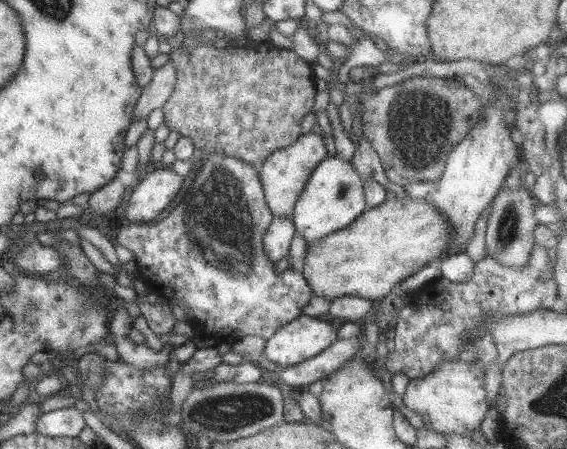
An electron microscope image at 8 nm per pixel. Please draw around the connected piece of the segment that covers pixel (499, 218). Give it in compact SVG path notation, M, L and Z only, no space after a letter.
M500 186L500 190L496 192L496 196L491 201L492 211L486 222L486 256L494 258L498 264L502 264L506 268L520 268L526 264L530 250L532 250L532 244L535 244L532 236L532 231L537 225L533 218L534 205L535 200L526 188Z

